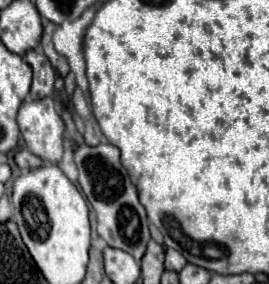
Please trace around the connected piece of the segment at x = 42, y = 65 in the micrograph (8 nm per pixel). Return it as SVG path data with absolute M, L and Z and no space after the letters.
M28 50L24 54L24 60L34 70L34 80L32 80L30 96L34 100L40 100L40 98L50 96L52 90L54 90L54 80L56 80L56 72L54 72L50 60L40 50Z

